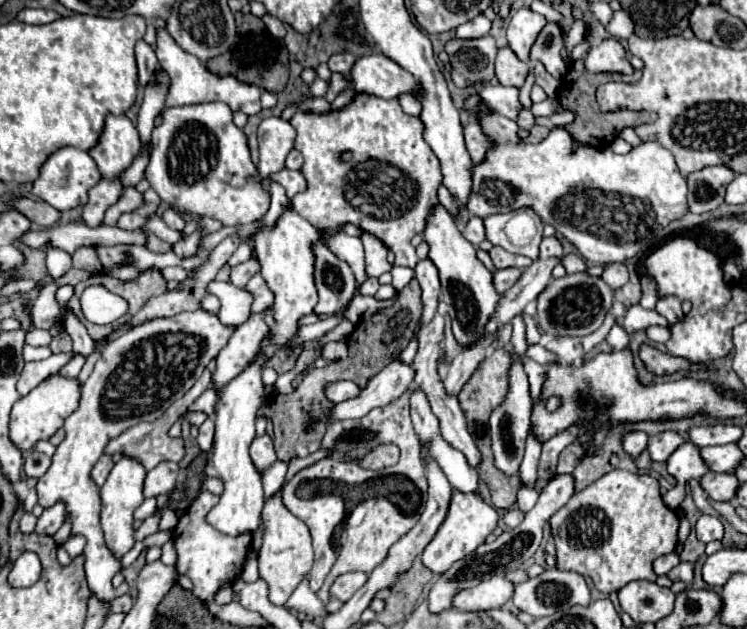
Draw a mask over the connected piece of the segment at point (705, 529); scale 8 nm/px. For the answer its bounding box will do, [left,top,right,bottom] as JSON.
[695,515,723,543]

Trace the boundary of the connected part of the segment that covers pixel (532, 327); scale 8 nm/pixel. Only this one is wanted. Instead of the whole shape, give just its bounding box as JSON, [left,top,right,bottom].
[523,313,541,343]

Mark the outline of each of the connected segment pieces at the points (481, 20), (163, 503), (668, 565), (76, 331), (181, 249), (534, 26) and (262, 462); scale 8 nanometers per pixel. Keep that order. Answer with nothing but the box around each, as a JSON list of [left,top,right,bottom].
[[455,15,491,39],[156,495,179,530],[653,553,679,575],[61,309,95,357],[171,231,201,257],[507,7,547,63],[249,433,277,471]]

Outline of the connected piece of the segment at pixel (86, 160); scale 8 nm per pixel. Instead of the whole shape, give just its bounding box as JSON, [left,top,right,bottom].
[33,147,101,211]

